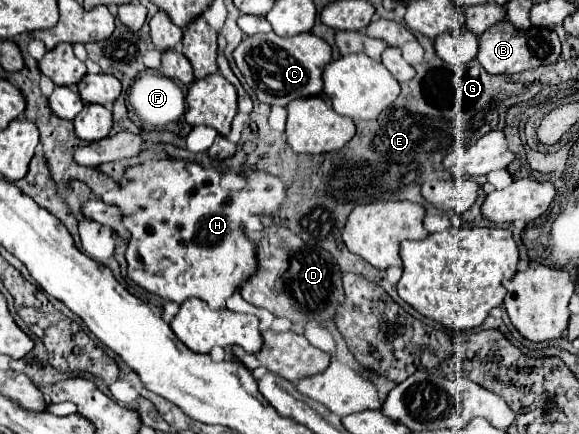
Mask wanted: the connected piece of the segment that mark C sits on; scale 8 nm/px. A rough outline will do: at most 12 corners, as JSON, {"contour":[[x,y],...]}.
{"contour":[[313,33],[245,37],[233,59],[267,105],[323,91],[331,47]]}

